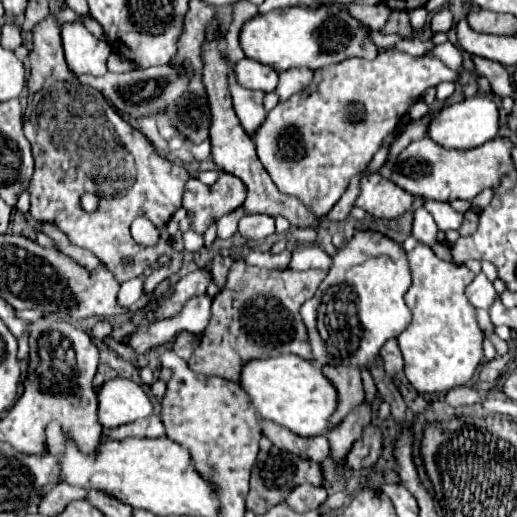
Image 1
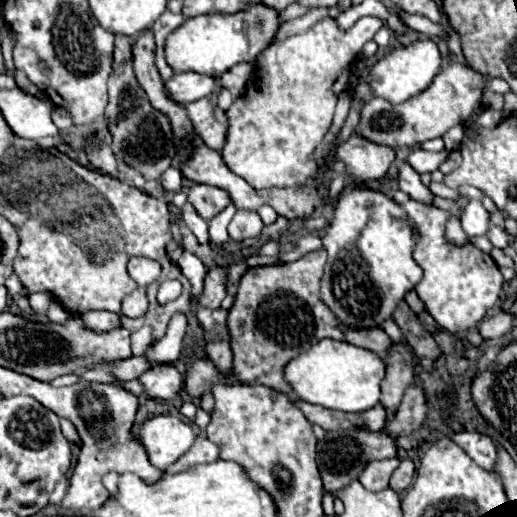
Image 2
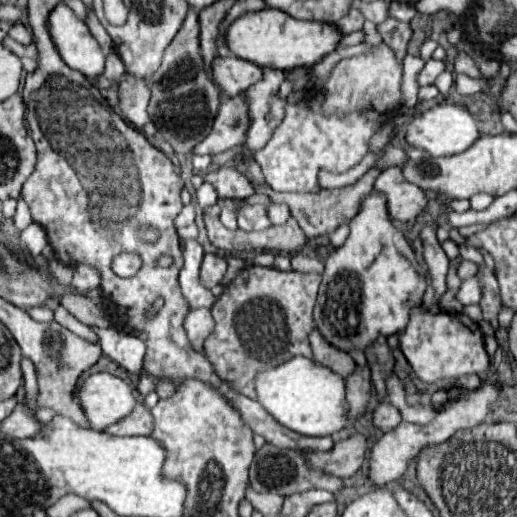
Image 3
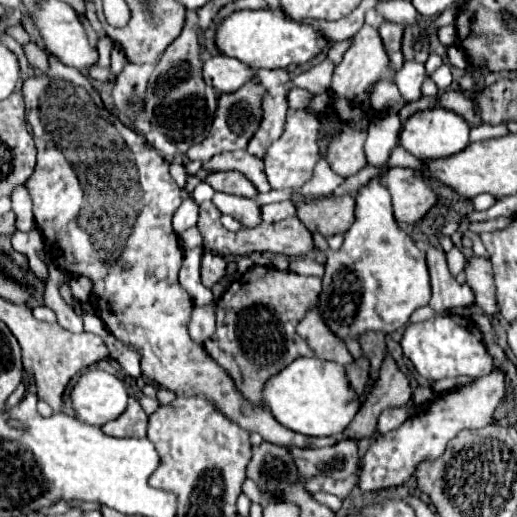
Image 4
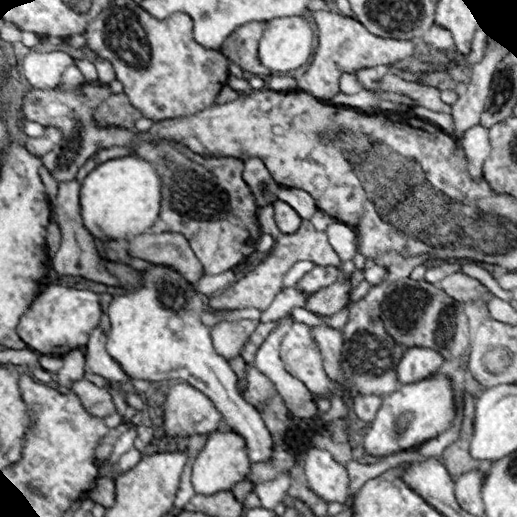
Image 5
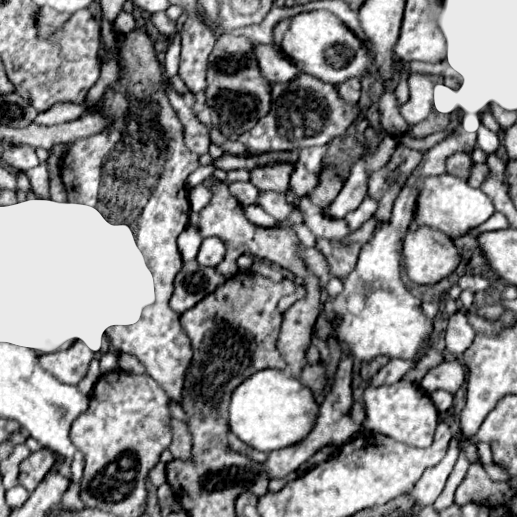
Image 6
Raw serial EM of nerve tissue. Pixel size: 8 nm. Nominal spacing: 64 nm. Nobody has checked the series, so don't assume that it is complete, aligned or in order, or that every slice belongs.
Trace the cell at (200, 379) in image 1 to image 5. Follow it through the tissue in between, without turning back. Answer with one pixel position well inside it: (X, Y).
(167, 75)

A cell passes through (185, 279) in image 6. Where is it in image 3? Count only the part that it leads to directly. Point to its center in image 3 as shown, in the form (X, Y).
(199, 325)

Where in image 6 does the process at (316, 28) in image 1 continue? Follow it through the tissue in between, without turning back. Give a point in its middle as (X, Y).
(323, 47)

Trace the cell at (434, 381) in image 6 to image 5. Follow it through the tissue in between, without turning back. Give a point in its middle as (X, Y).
(72, 368)

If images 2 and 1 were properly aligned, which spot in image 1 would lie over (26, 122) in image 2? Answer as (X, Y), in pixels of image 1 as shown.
(80, 56)

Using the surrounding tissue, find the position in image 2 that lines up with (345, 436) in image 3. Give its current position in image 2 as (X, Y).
(396, 400)

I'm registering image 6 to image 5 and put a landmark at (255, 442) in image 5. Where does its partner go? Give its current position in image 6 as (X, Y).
(424, 180)

